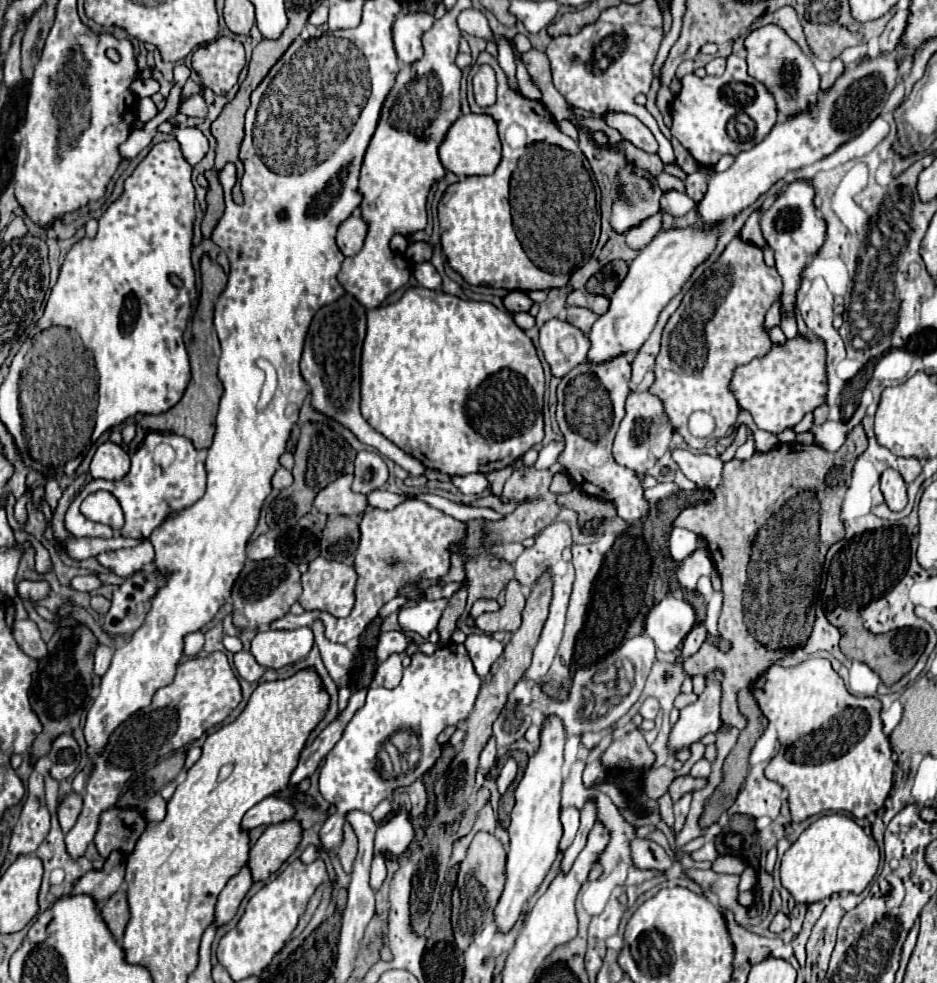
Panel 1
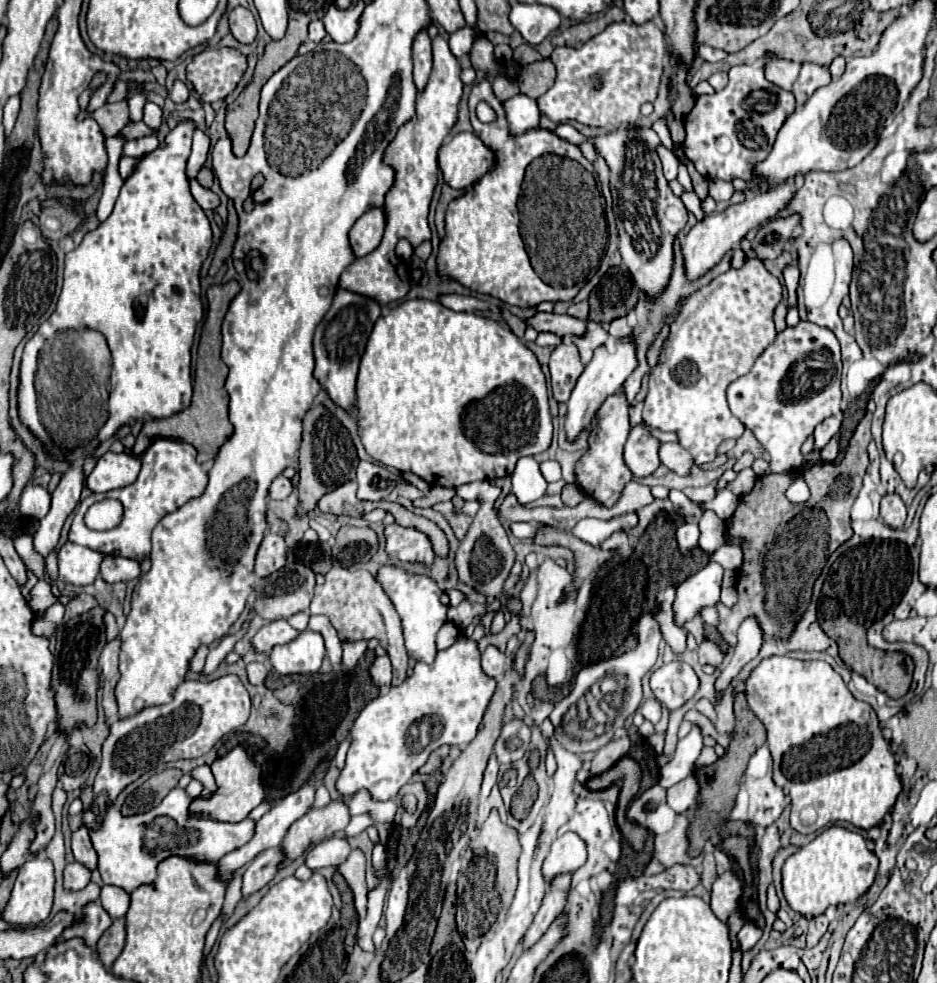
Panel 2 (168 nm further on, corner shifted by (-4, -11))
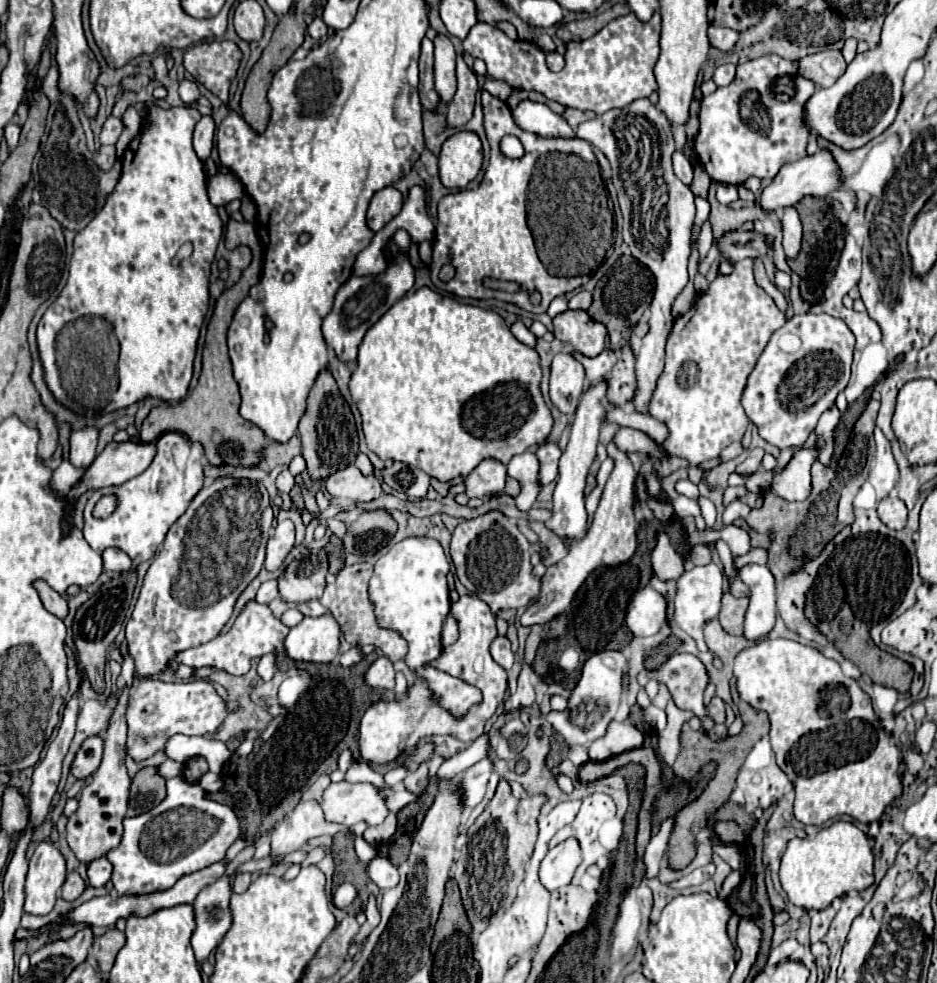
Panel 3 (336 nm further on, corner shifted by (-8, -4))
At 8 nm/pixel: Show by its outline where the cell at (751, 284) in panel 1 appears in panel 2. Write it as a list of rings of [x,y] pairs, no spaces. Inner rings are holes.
[[[747,258],[739,270],[731,268],[713,278],[707,286],[693,292],[685,300],[677,320],[671,324],[671,332],[663,342],[659,362],[655,368],[651,368],[643,420],[663,432],[675,432],[679,436],[679,444],[691,452],[697,466],[713,462],[719,444],[727,438],[737,440],[745,430],[745,426],[731,414],[725,390],[733,380],[745,376],[753,368],[757,356],[773,342],[773,336],[777,334],[773,326],[773,310],[783,300],[781,292],[783,288],[779,280],[763,266],[763,262],[757,258]]]

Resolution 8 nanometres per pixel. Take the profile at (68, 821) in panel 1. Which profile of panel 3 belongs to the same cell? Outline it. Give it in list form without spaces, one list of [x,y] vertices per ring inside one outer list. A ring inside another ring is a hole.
[[[97,857],[97,861],[91,861],[87,865],[87,875],[91,887],[103,887],[111,879],[111,863],[107,857]]]

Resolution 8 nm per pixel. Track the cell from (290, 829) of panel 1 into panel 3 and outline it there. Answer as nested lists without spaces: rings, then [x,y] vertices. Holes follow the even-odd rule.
[[[347,781],[331,783],[321,799],[325,821],[353,827],[363,821],[367,825],[381,825],[389,815],[383,797],[369,783],[351,785]]]

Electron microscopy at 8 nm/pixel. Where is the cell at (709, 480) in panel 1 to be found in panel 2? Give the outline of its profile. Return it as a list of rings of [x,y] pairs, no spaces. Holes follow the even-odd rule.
[[[663,442],[661,448],[659,448],[659,458],[661,458],[661,462],[663,462],[669,470],[673,470],[673,472],[677,472],[677,474],[681,474],[681,476],[689,474],[691,466],[693,466],[691,454],[689,454],[685,448],[681,448],[679,444],[665,444],[665,442]]]

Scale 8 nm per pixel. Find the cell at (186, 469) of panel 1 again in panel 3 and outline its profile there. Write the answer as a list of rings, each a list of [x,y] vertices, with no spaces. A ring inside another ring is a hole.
[[[163,433],[157,439],[157,455],[143,471],[141,475],[133,477],[131,481],[119,485],[119,487],[105,487],[97,489],[83,511],[85,527],[83,535],[85,541],[95,551],[105,551],[109,547],[125,551],[135,565],[149,561],[157,547],[163,543],[165,533],[169,527],[185,513],[191,499],[197,495],[197,491],[203,487],[203,447],[183,433]],[[105,493],[117,493],[119,495],[119,507],[115,513],[107,519],[93,519],[91,511],[99,497]]]

